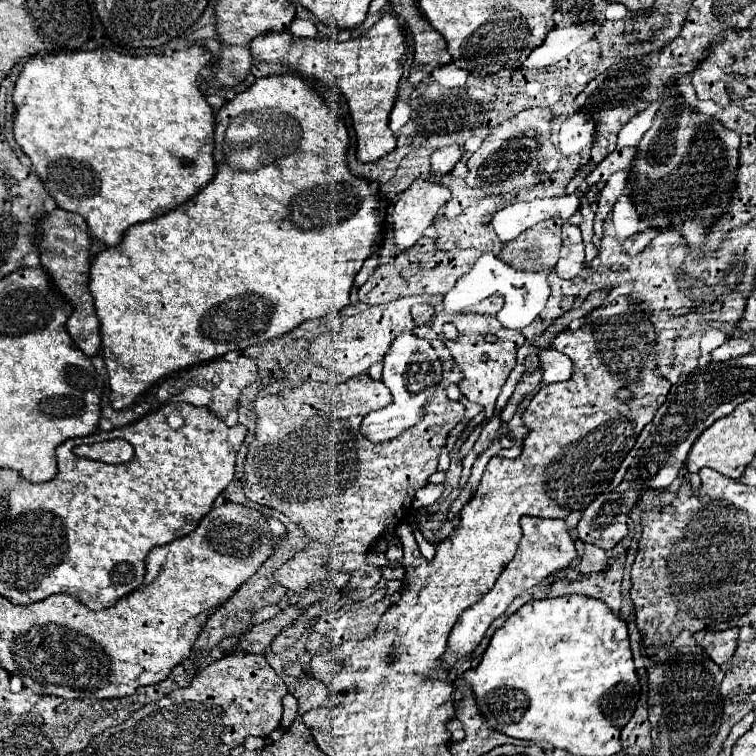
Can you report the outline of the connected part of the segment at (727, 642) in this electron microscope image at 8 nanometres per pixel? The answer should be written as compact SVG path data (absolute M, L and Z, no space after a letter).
M727 629L727 631L699 631L695 635L695 641L699 643L699 647L703 647L711 659L719 665L727 663L735 649L737 649L737 641L739 641L739 629Z

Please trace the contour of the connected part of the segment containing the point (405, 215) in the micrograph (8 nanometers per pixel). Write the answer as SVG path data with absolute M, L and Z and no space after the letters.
M415 179L393 207L395 245L401 251L413 247L449 197L451 191L437 179Z

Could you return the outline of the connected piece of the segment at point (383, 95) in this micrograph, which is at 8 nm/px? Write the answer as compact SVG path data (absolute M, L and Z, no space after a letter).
M385 13L375 25L357 39L345 43L335 39L301 39L283 33L267 33L251 41L251 53L255 61L283 63L301 75L319 79L347 99L351 109L353 127L357 131L357 157L363 163L377 161L391 153L397 145L393 131L389 129L389 113L397 101L397 87L403 75L405 37L401 23L395 15Z

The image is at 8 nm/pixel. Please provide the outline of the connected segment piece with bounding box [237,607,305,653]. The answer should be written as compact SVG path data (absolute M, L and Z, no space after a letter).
M287 607L283 609L279 615L275 615L273 619L253 627L249 633L245 633L245 637L237 643L237 649L249 651L249 653L265 653L265 649L271 645L271 641L287 627L291 627L301 615L305 613L305 609L297 609L297 607Z

